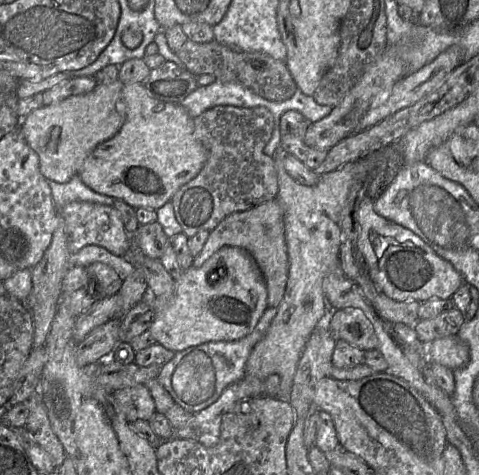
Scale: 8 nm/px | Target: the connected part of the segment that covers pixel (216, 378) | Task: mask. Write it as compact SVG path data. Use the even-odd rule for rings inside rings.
M267 307L255 328L234 341L210 341L175 352L174 357L161 366L157 380L169 392L175 403L193 414L214 403L223 390L245 376L247 360L268 331L277 308Z

